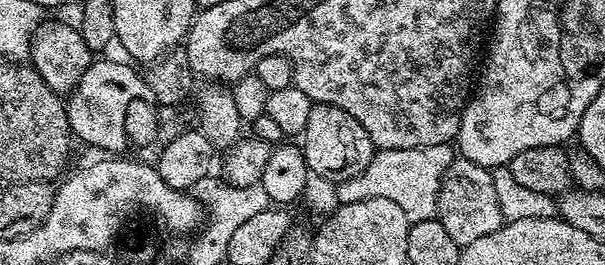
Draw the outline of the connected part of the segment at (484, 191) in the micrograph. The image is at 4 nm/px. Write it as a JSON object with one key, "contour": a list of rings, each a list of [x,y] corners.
{"contour":[[[456,156],[443,173],[439,184],[439,208],[437,219],[453,235],[453,243],[459,246],[474,243],[484,235],[493,235],[505,223],[501,203],[497,203],[497,190],[493,187],[493,172],[469,159]]]}

